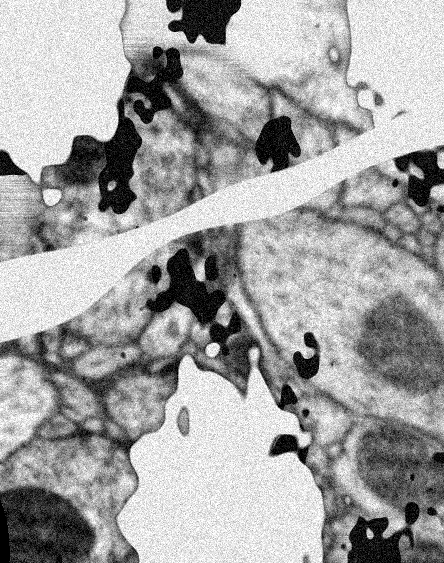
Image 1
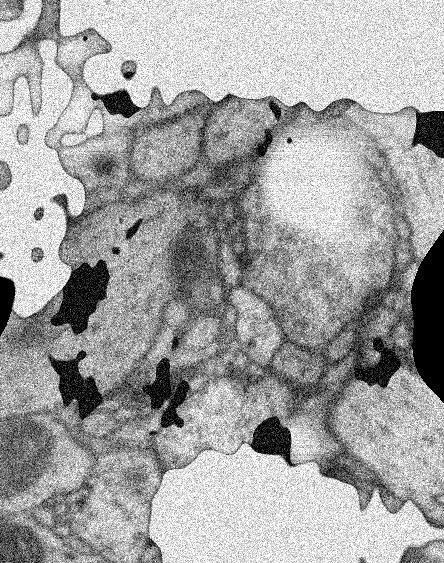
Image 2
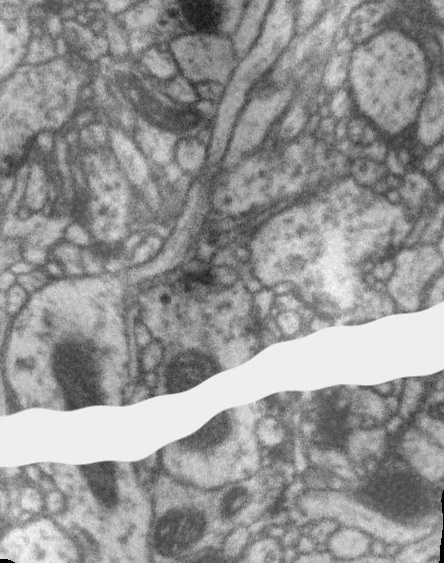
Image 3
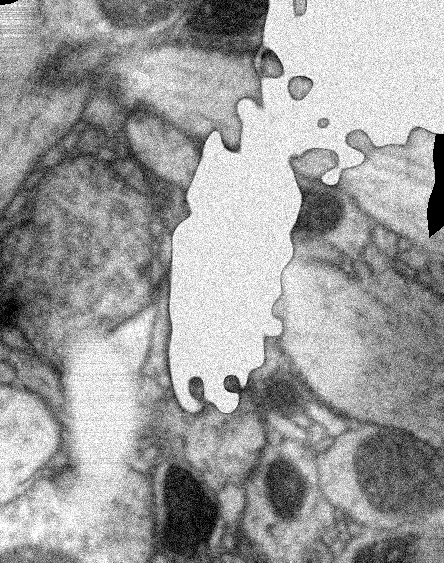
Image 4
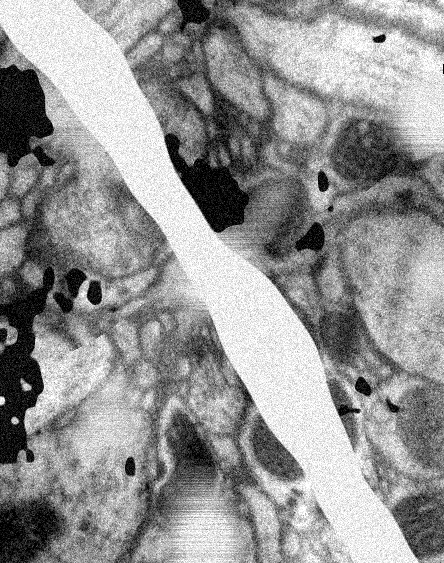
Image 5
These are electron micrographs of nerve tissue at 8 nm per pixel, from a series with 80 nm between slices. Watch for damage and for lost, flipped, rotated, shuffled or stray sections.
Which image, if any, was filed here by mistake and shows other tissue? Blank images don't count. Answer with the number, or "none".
3

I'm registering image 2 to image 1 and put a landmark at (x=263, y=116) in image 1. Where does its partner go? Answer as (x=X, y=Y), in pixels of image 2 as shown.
(x=206, y=146)

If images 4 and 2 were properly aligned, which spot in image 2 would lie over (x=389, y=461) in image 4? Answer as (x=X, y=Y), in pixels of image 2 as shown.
(x=13, y=447)

